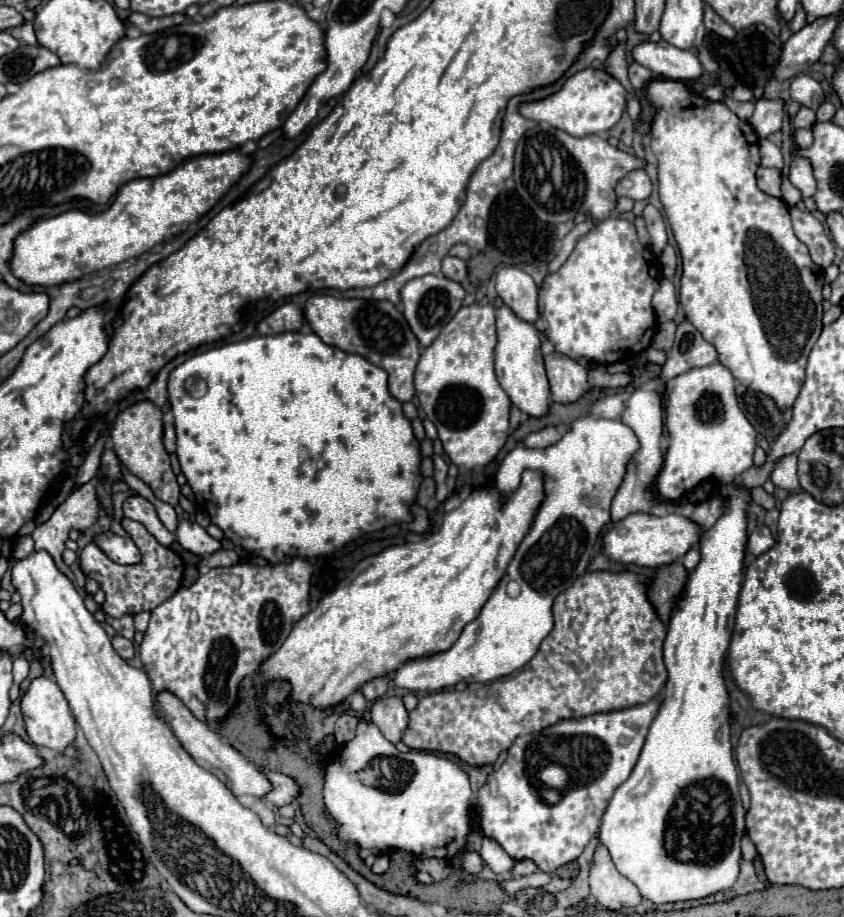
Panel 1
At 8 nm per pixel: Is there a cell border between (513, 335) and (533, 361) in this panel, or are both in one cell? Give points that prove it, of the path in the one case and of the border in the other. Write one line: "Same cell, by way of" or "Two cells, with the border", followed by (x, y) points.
Same cell, by way of (524, 357)

